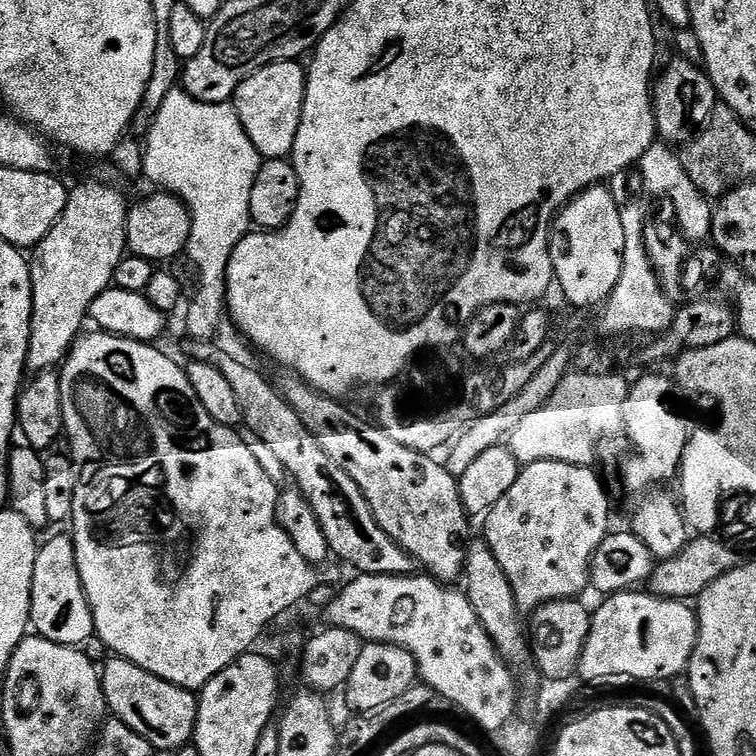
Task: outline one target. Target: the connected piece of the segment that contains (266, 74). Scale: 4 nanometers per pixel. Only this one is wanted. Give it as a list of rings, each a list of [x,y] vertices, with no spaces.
[[[276,60],[251,72],[238,86],[234,107],[242,128],[254,142],[264,160],[283,160],[291,157],[294,138],[298,138],[298,122],[302,122],[302,106],[306,94],[306,68],[294,60]]]

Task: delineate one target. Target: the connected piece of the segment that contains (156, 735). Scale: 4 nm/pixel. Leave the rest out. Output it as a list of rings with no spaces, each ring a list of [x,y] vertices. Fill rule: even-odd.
[[[119,658],[109,659],[103,665],[102,679],[104,681],[104,696],[108,700],[111,715],[115,719],[121,720],[126,726],[130,726],[130,730],[134,730],[142,738],[146,738],[146,742],[150,742],[153,749],[173,748],[173,750],[179,750],[193,739],[196,730],[196,706],[198,703],[195,691],[174,686],[170,682],[134,666],[134,662]]]

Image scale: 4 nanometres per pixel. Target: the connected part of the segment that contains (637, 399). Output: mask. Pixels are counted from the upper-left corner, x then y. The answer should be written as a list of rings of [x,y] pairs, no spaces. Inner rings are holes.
[[[644,376],[637,384],[631,385],[628,393],[628,406],[626,409],[626,440],[630,445],[636,447],[636,452],[640,456],[632,456],[624,464],[624,484],[630,491],[635,494],[644,494],[649,490],[655,489],[663,480],[677,479],[680,463],[682,462],[682,454],[688,445],[690,435],[690,427],[684,421],[684,416],[678,409],[672,405],[672,388],[674,392],[674,384],[671,379],[668,380],[664,376]]]

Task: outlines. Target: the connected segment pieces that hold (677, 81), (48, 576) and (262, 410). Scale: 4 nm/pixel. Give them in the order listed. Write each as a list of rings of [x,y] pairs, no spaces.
[[[673,58],[655,77],[652,85],[652,109],[656,115],[656,135],[665,145],[683,146],[708,123],[718,103],[716,88],[699,64]]]
[[[71,535],[56,536],[53,540],[48,540],[45,544],[43,541],[39,545],[34,562],[30,624],[35,635],[44,636],[50,642],[58,642],[71,648],[86,645],[94,636],[94,618],[88,605],[88,595],[82,586],[82,578],[78,574],[78,562]]]
[[[188,340],[186,344],[192,360],[213,364],[218,370],[222,370],[222,375],[226,377],[226,382],[230,382],[230,386],[234,389],[234,396],[238,398],[243,427],[254,430],[254,433],[258,434],[259,438],[262,438],[262,441],[275,451],[275,456],[282,462],[287,475],[292,480],[296,479],[295,487],[304,495],[306,502],[310,502],[310,506],[314,510],[314,518],[318,518],[318,522],[322,526],[322,534],[326,534],[329,553],[333,557],[337,556],[338,559],[353,564],[357,568],[355,571],[365,576],[413,575],[418,568],[416,557],[410,555],[405,548],[399,548],[381,530],[358,482],[354,482],[354,478],[350,478],[350,474],[346,474],[346,470],[342,470],[342,466],[338,466],[338,462],[334,462],[334,458],[330,458],[330,454],[326,454],[326,450],[322,450],[322,446],[318,446],[318,438],[314,438],[314,434],[310,434],[310,430],[304,425],[302,418],[298,418],[294,409],[280,396],[275,383],[271,379],[268,381],[258,369],[243,364],[238,357],[231,356],[226,349],[219,348],[218,345],[219,343],[210,340]]]

